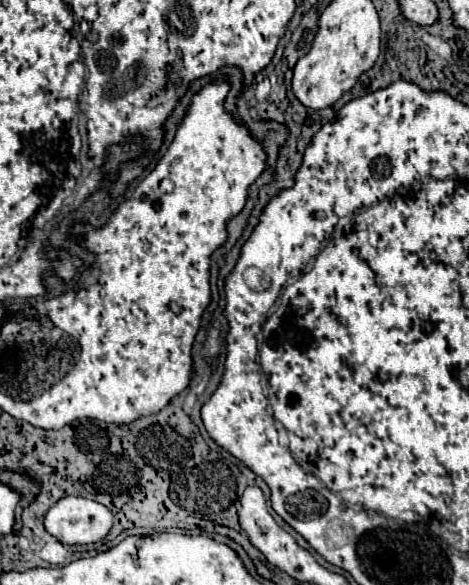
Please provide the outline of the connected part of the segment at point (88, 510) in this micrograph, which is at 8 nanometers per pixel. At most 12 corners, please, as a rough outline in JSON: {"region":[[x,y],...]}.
{"region":[[62,497],[44,519],[64,545],[104,539],[114,515],[86,497]]}

